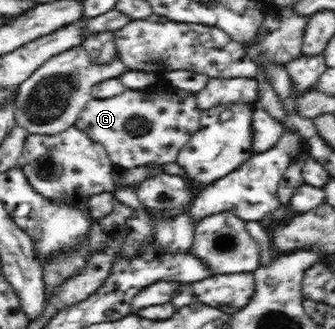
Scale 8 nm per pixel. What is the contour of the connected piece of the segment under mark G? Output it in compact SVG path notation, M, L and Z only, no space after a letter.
M160 78L151 88L151 95L146 89L126 89L122 94L112 98L94 99L90 97L73 125L86 132L88 138L104 146L115 166L129 169L149 163L175 162L178 151L184 148L190 137L199 129L201 114L202 110L196 104L195 93L180 90Z

